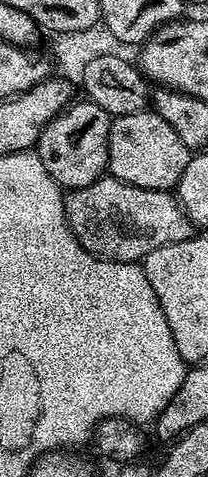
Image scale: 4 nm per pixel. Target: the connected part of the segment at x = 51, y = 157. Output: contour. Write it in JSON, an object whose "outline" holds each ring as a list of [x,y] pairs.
{"outline":[[[89,102],[71,103],[40,134],[36,151],[44,170],[63,190],[73,190],[92,186],[92,182],[102,179],[108,172],[108,138],[111,117],[100,106]]]}

